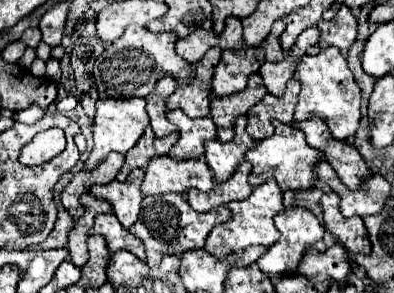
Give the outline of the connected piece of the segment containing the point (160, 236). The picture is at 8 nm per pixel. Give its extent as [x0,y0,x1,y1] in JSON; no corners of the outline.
[130,194,232,266]

